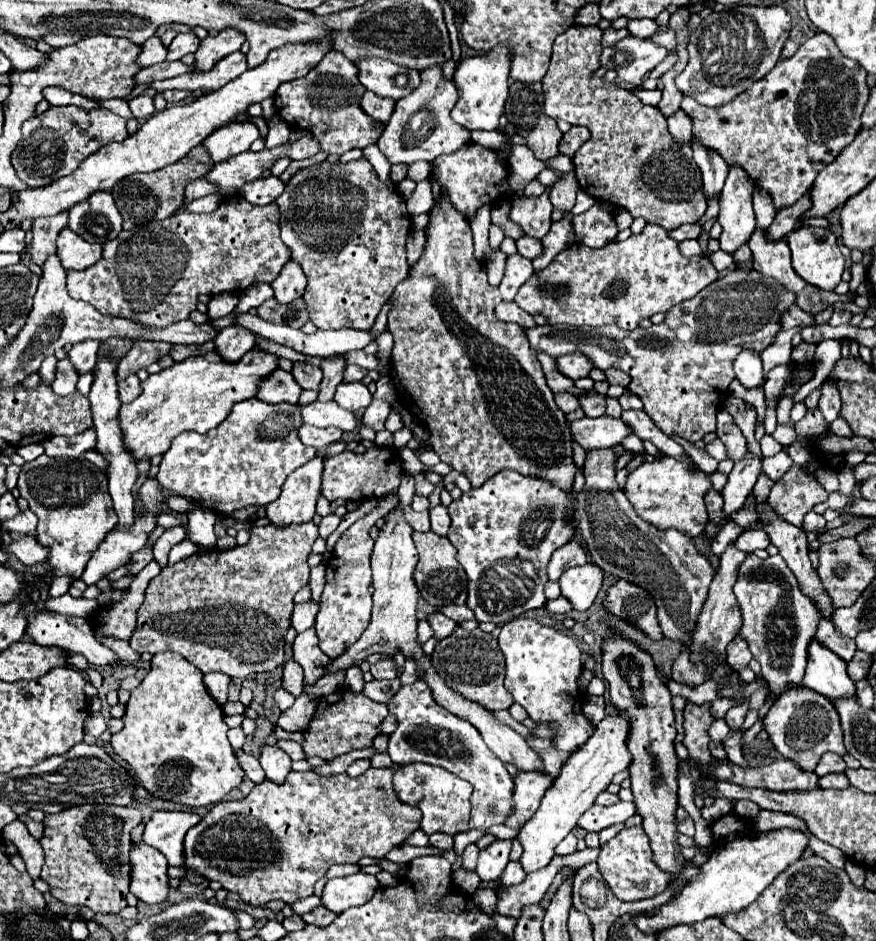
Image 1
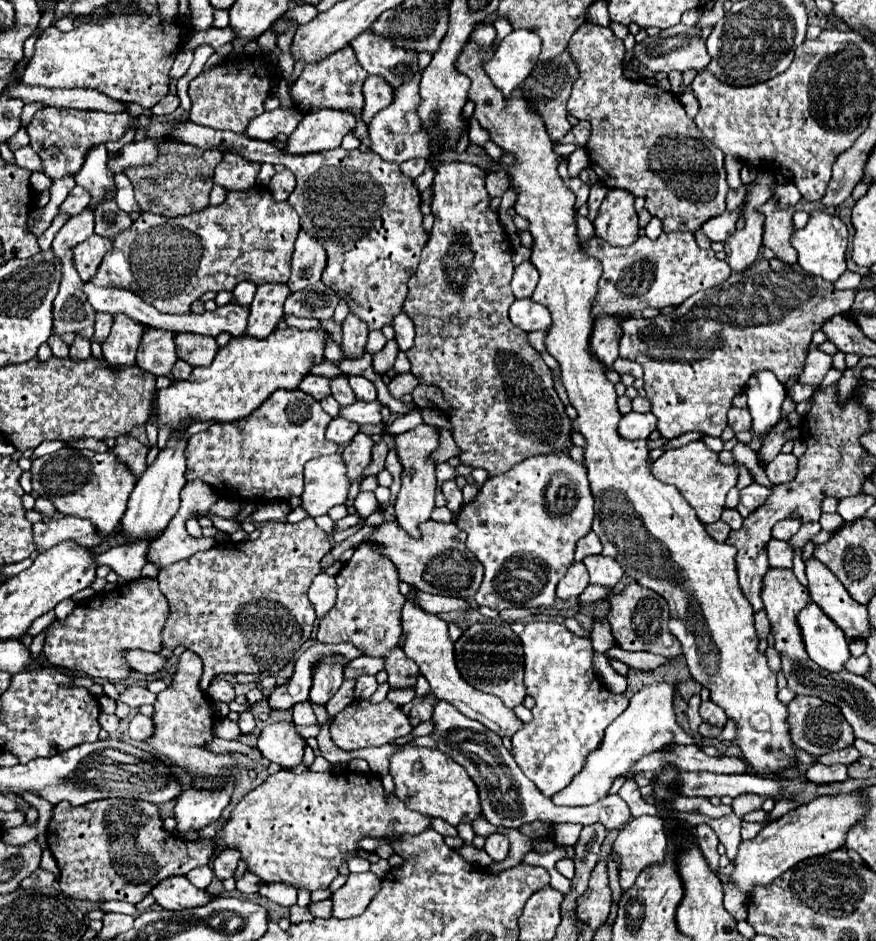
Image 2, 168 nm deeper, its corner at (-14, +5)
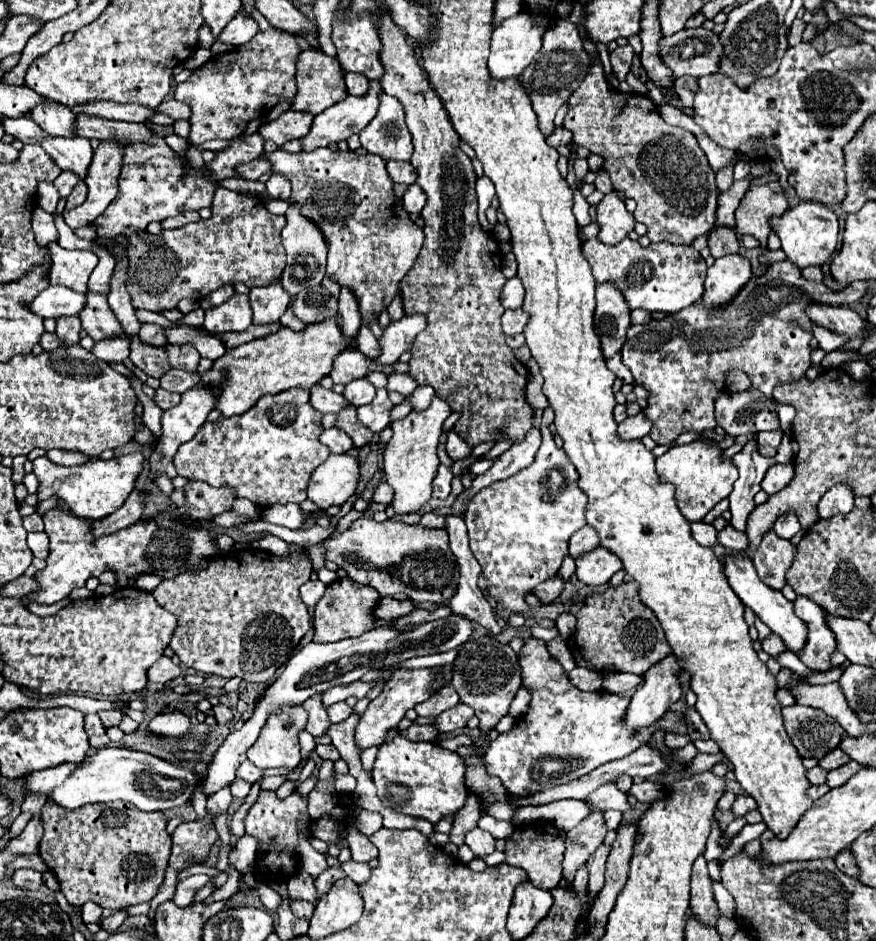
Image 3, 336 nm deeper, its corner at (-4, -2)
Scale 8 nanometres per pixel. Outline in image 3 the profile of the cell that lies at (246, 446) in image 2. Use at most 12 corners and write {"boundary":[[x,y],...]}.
{"boundary":[[309,391],[265,395],[179,447],[181,477],[261,507],[331,455]]}

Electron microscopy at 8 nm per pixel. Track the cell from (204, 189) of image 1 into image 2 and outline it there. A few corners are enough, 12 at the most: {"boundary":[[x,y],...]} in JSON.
{"boundary":[[225,152],[213,182],[225,190],[255,186],[261,164]]}

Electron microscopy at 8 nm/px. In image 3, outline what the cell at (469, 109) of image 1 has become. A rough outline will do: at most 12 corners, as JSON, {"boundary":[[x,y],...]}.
{"boundary":[[525,11],[491,37],[489,75],[519,77],[541,49],[547,19]]}

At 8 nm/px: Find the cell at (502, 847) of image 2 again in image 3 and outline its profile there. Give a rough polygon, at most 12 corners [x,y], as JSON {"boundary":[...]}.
{"boundary":[[479,827],[467,833],[465,843],[475,857],[495,851],[495,837]]}

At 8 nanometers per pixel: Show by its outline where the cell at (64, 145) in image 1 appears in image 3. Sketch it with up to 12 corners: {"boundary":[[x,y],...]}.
{"boundary":[[57,103],[29,117],[49,135],[77,135],[75,115]]}

